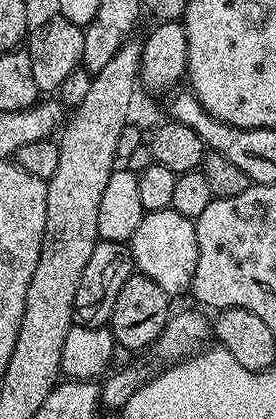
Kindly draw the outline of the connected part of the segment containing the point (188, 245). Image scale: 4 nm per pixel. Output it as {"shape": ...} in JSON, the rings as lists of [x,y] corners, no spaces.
{"shape":[[[172,207],[164,211],[146,213],[140,227],[136,227],[136,235],[132,235],[128,244],[137,272],[152,279],[152,283],[156,283],[171,295],[182,292],[185,294],[189,290],[198,262],[196,227],[191,218],[180,215],[180,211]]]}

